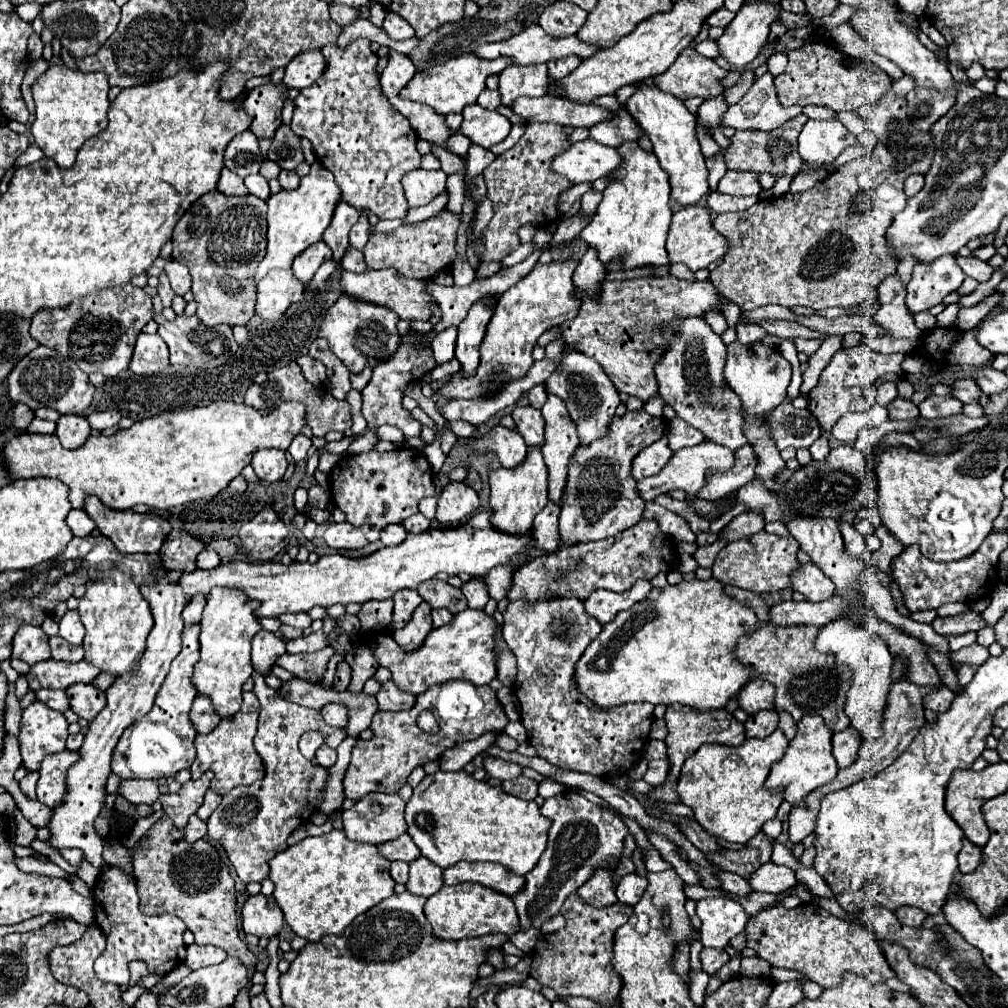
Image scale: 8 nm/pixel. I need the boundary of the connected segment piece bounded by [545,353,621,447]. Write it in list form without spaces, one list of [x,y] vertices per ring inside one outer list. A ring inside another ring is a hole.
[[[569,353],[563,357],[561,365],[555,369],[555,373],[547,379],[547,391],[561,397],[569,409],[569,415],[573,423],[577,425],[579,435],[579,447],[591,445],[595,439],[605,437],[609,429],[609,421],[615,417],[615,409],[621,403],[619,391],[607,377],[605,369],[593,361],[591,357],[585,357],[583,353]]]

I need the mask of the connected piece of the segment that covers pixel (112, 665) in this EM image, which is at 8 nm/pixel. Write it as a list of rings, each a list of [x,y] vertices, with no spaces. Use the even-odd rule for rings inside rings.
[[[111,567],[105,577],[87,585],[85,595],[79,599],[79,617],[87,635],[83,639],[85,661],[93,663],[101,671],[121,675],[137,667],[141,653],[145,651],[145,639],[153,629],[153,617],[149,603],[141,597],[139,587],[133,583],[129,573]]]

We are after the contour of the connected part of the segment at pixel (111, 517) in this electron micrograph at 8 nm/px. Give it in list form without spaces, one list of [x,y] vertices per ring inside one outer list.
[[[87,497],[85,499],[85,511],[97,523],[97,529],[101,531],[101,535],[109,537],[121,553],[149,553],[149,555],[155,555],[155,553],[159,553],[167,533],[171,531],[169,521],[159,517],[159,515],[135,513],[131,509],[115,511],[115,509],[109,509],[109,507],[101,505],[101,501],[97,501],[97,497]]]

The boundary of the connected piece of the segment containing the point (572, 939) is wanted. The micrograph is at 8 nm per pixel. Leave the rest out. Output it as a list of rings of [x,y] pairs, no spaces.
[[[571,893],[561,915],[565,917],[565,927],[539,937],[531,961],[531,977],[543,985],[551,985],[559,997],[589,997],[605,1007],[611,1007],[621,991],[621,977],[613,973],[613,933],[623,925],[633,913],[633,907],[625,903],[615,903],[611,907],[591,907],[581,901],[577,893]]]

